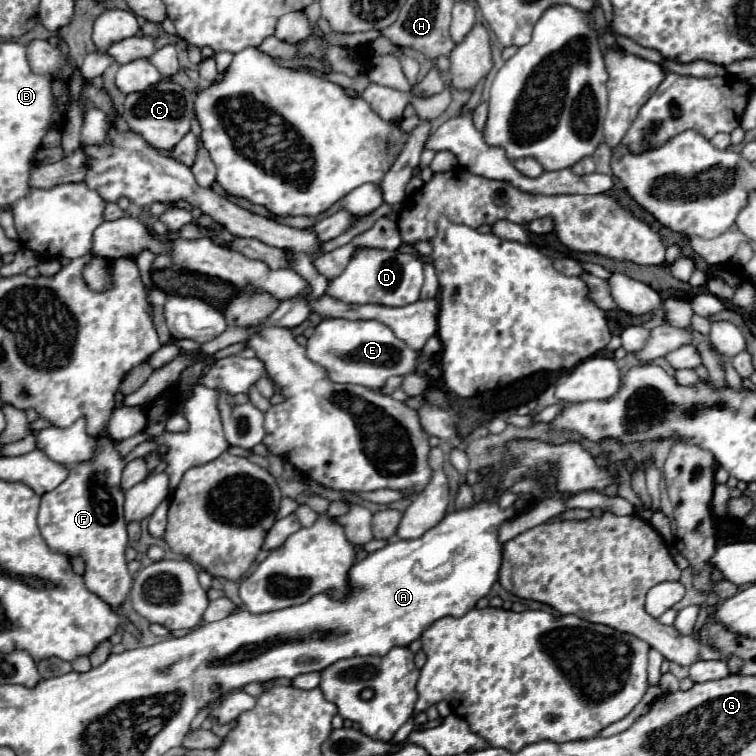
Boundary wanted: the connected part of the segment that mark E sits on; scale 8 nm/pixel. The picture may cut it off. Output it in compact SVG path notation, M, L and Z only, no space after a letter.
M322 320L316 328L314 328L314 334L310 338L312 342L306 344L306 354L312 362L324 366L328 370L328 376L330 380L334 382L348 382L348 384L360 384L360 386L366 386L366 388L382 388L386 384L386 380L390 376L400 376L402 378L402 390L408 394L408 396L418 396L426 390L426 380L420 378L416 374L416 360L418 360L418 354L416 350L412 350L404 340L396 338L394 332L378 322L378 320L358 320L358 322L352 322L352 320Z

